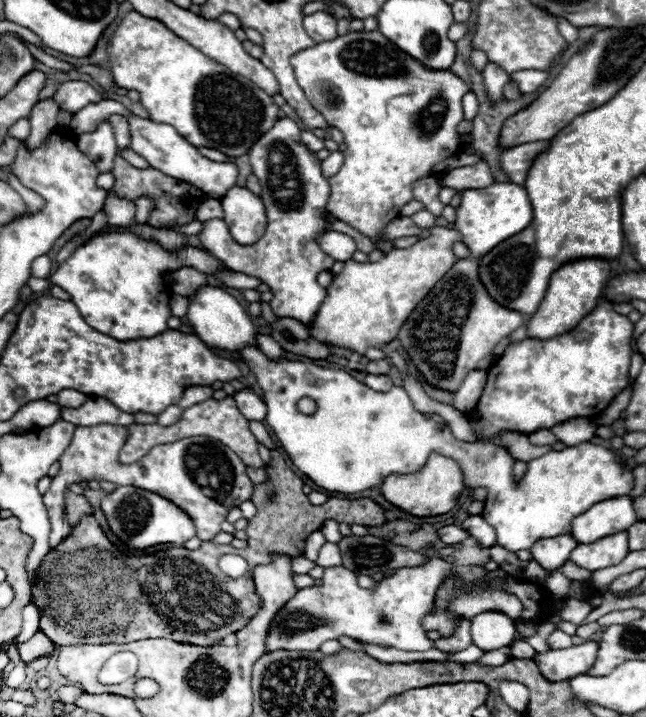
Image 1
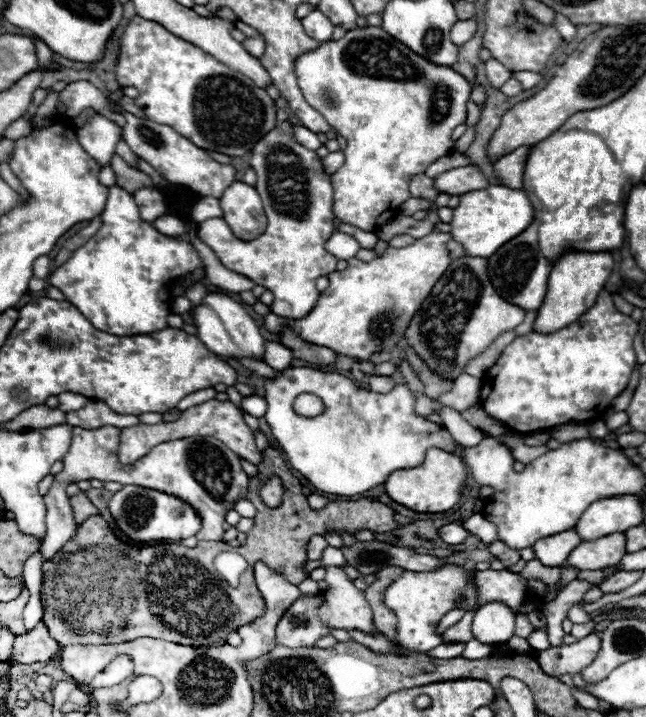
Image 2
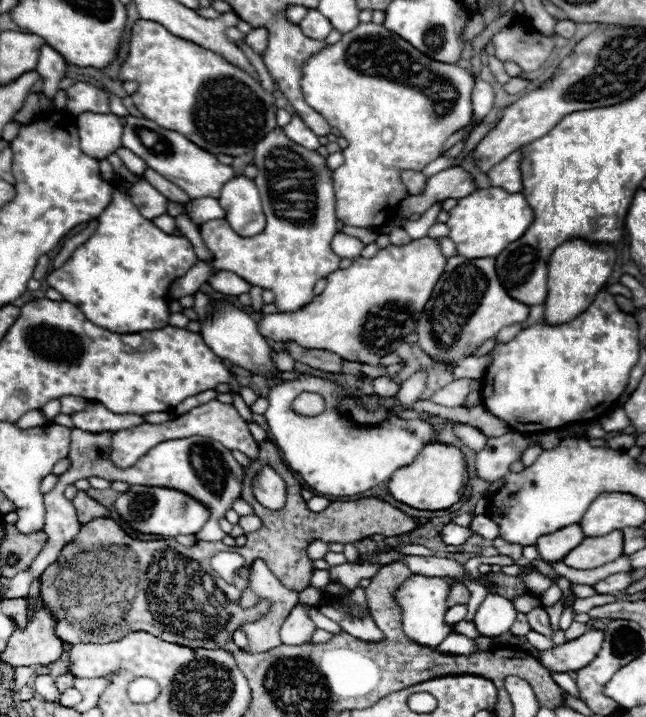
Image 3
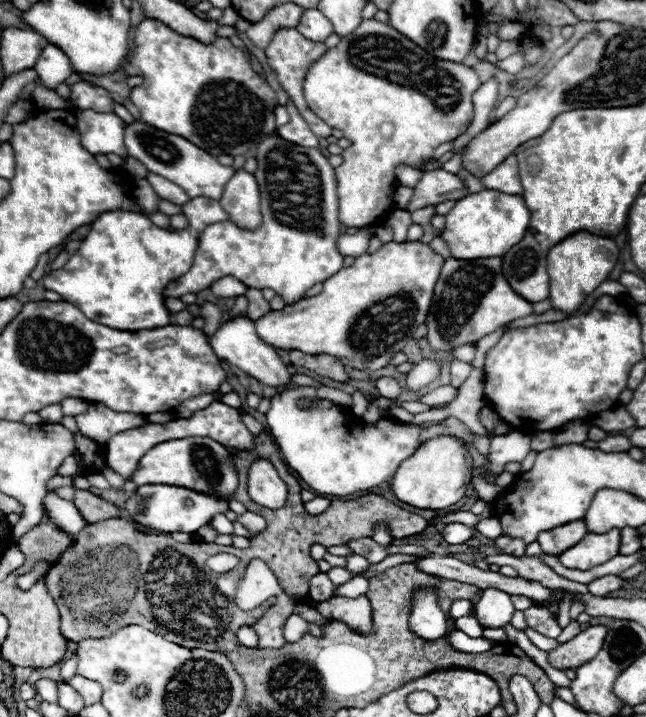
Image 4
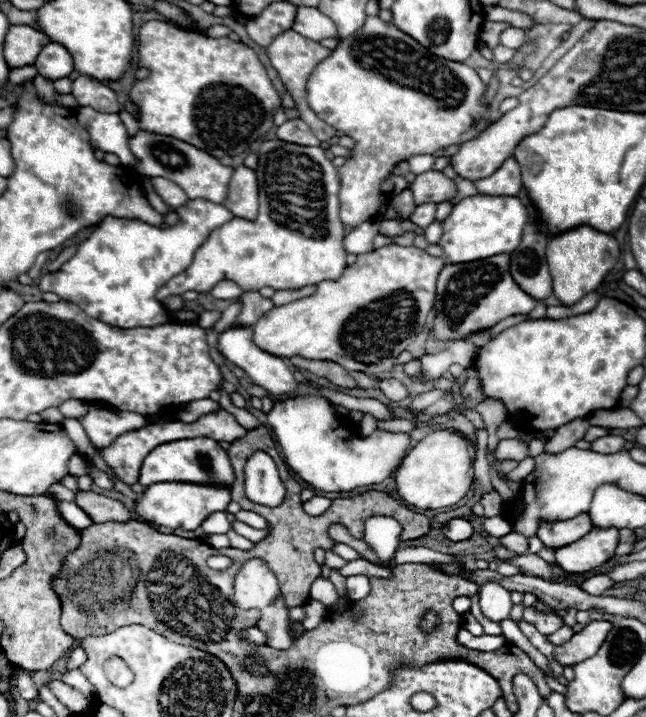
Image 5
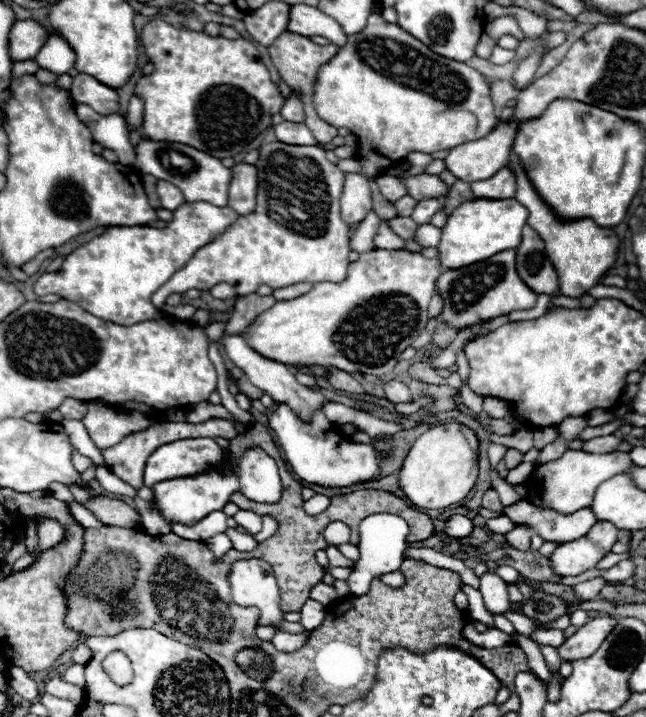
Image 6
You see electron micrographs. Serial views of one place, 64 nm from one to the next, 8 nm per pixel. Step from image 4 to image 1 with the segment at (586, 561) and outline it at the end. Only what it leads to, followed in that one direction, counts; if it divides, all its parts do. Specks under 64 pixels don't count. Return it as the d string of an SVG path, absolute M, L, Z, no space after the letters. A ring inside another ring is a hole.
M624 532L624 534L612 534L608 538L600 538L600 542L592 542L588 546L576 546L570 554L570 560L580 568L594 572L600 568L620 564L628 552L630 552L628 534Z

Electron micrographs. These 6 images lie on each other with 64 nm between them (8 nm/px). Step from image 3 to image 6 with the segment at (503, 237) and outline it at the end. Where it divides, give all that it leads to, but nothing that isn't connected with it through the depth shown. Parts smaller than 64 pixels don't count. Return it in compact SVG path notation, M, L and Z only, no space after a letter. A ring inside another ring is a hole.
M474 198L460 204L450 216L446 226L442 228L442 240L438 244L442 268L456 268L456 266L470 266L472 262L480 262L490 258L498 252L512 250L520 246L522 228L526 224L528 210L516 200L492 200L492 198Z

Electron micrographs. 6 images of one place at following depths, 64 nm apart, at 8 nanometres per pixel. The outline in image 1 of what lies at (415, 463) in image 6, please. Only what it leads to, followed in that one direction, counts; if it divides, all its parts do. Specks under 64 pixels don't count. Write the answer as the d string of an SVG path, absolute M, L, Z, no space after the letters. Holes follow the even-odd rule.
M430 454L424 468L420 468L416 474L392 474L386 478L386 482L380 486L382 496L394 504L396 508L404 510L412 516L438 516L450 512L460 492L464 490L462 482L462 470L452 458L444 458L440 454Z

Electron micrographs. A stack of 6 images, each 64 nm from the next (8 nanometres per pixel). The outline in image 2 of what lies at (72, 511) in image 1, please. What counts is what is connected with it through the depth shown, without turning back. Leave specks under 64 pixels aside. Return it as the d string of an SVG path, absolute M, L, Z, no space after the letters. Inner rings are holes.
M83 492L70 497L70 504L73 509L73 515L75 515L75 521L85 520L86 518L92 516L92 514L99 514L99 510L98 512L96 512L96 510L94 510L94 512L92 512L92 510L88 510L88 506L92 503ZM84 506L86 506L86 508L84 508ZM84 510L86 510L86 512L84 512Z

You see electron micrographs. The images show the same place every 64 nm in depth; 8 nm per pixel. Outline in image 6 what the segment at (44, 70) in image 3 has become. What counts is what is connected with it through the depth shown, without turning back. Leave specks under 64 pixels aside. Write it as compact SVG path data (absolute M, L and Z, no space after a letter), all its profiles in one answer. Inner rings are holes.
M50 36L48 42L40 48L36 62L40 68L44 68L56 76L62 76L74 68L74 62L76 62L74 56L76 56L74 50L64 42L64 38Z

